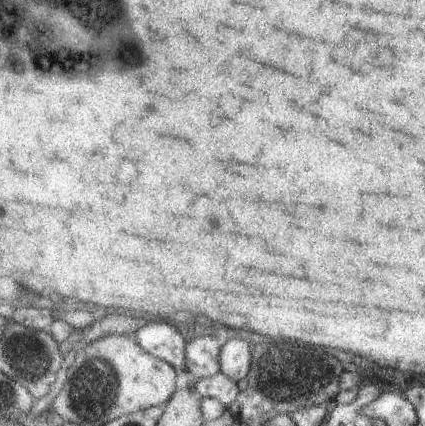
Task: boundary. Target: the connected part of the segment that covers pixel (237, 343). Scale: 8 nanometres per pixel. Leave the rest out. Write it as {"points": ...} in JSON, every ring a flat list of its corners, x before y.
{"points":[[232,339,223,341,220,353,222,372,232,377,236,382,250,375,253,361,253,349,245,339]]}

